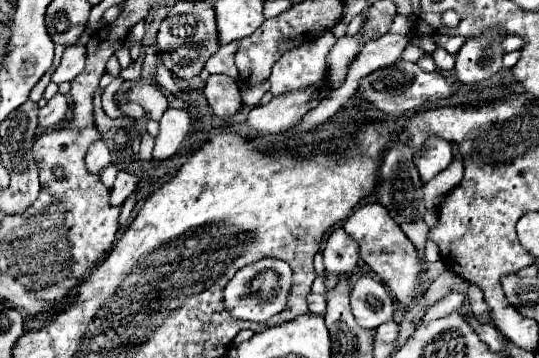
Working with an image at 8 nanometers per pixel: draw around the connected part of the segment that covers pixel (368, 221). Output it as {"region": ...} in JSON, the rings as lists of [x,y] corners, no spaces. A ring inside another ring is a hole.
{"region":[[[369,203],[353,209],[349,219],[343,223],[343,229],[357,241],[359,257],[387,283],[387,287],[403,307],[409,307],[417,291],[425,289],[425,285],[430,285],[441,273],[447,271],[445,262],[439,260],[427,263],[426,272],[419,273],[419,257],[413,249],[413,243],[405,237],[405,233],[401,233],[401,227],[391,219],[389,211],[381,203]]]}

